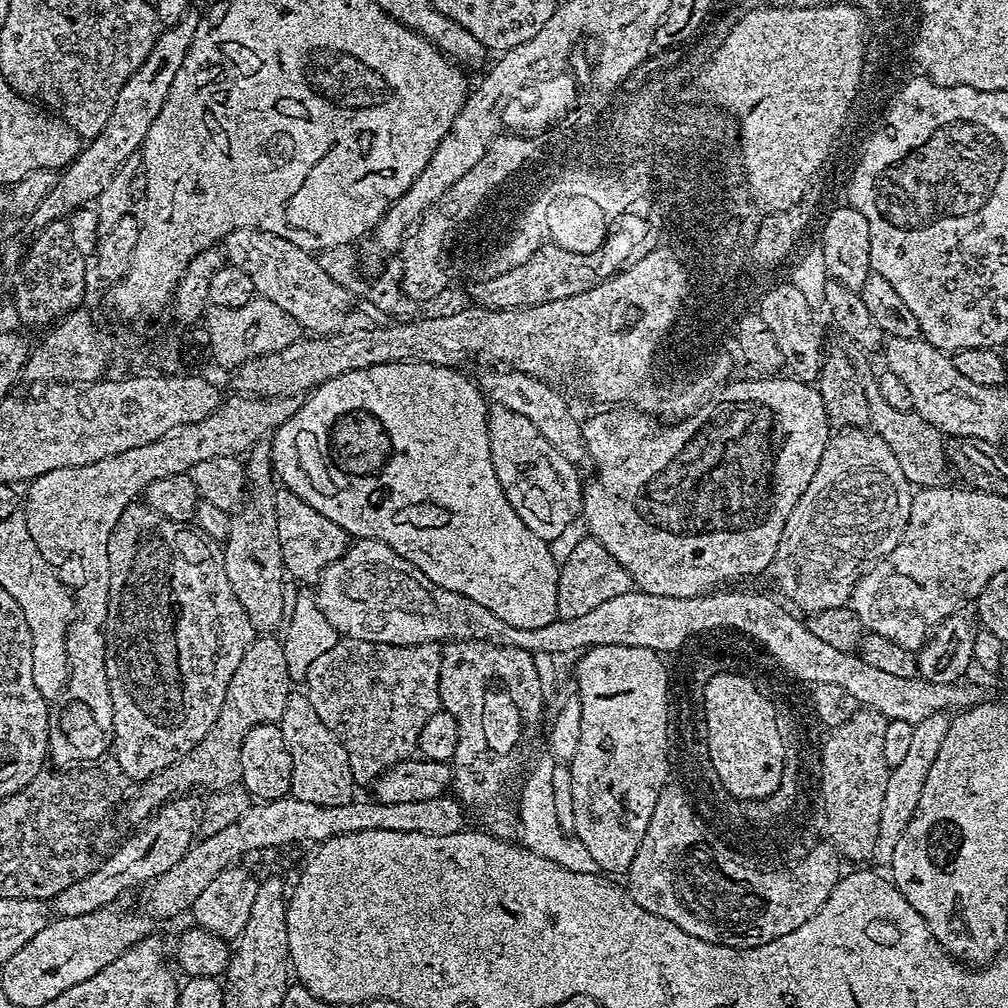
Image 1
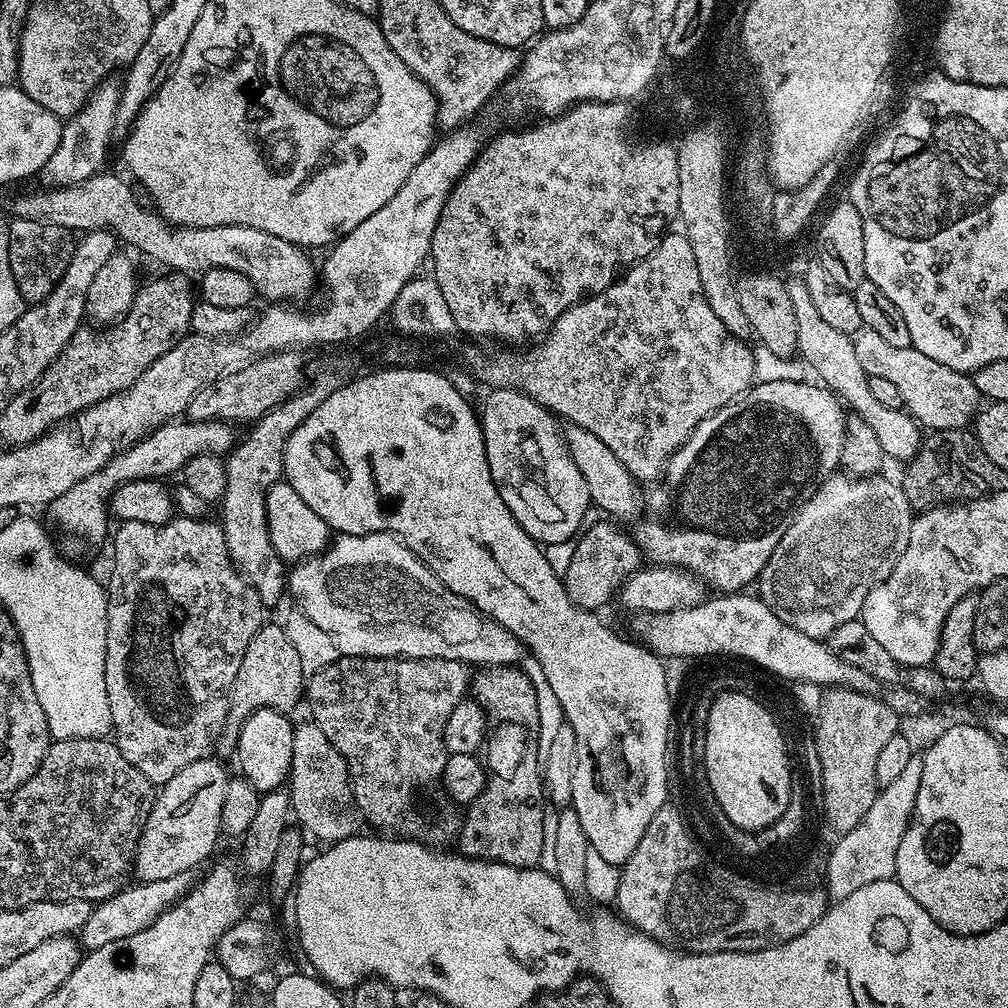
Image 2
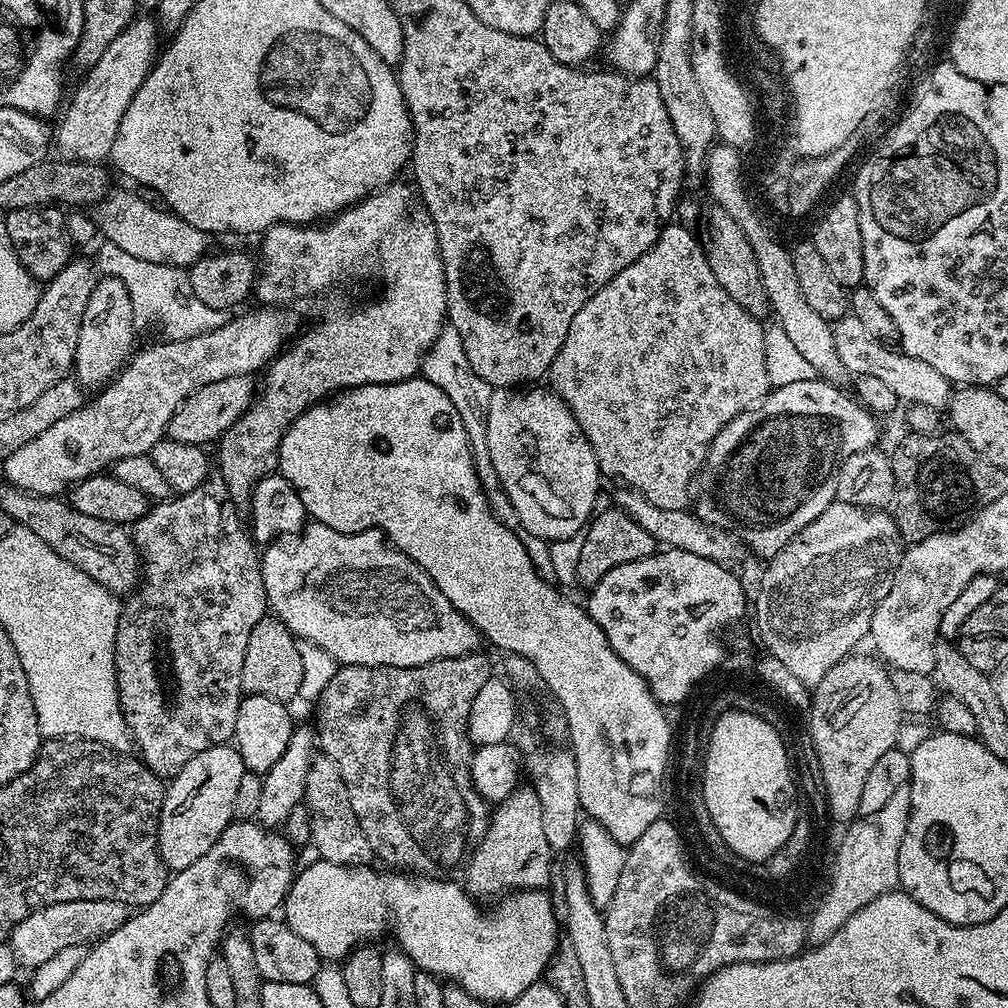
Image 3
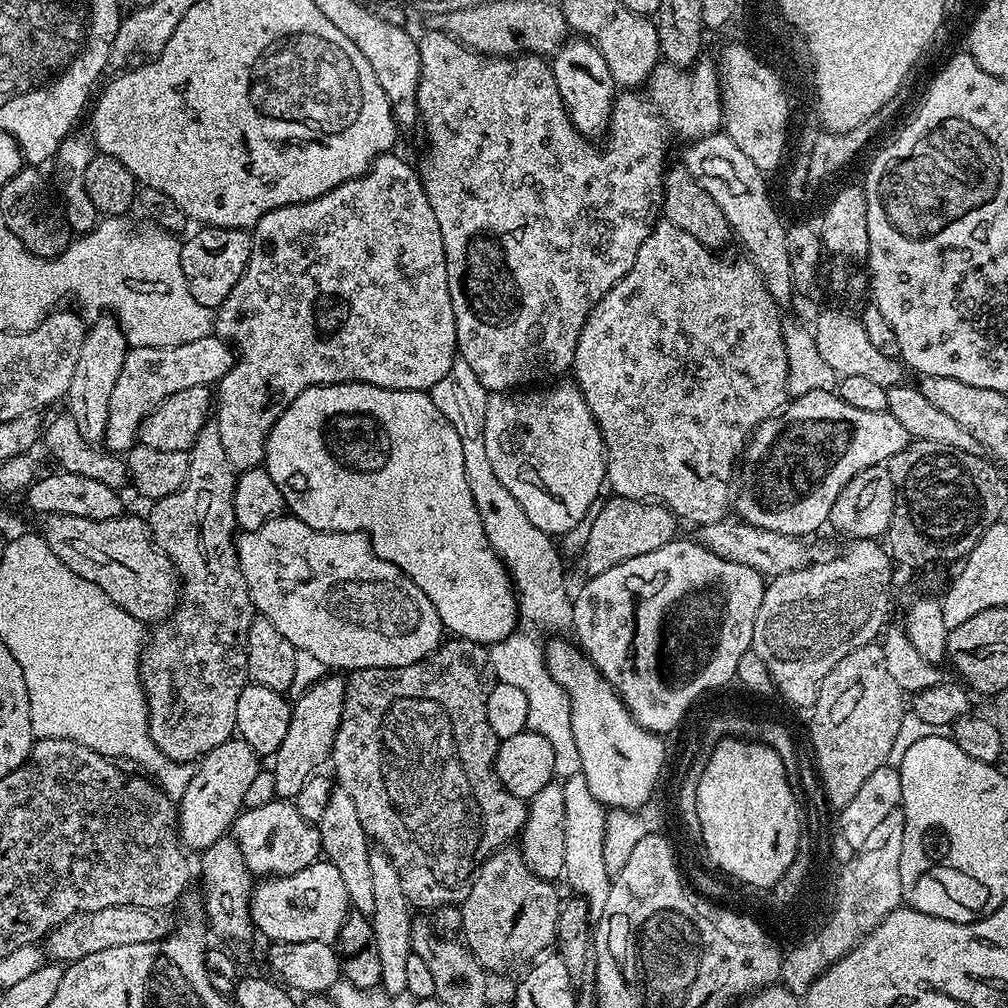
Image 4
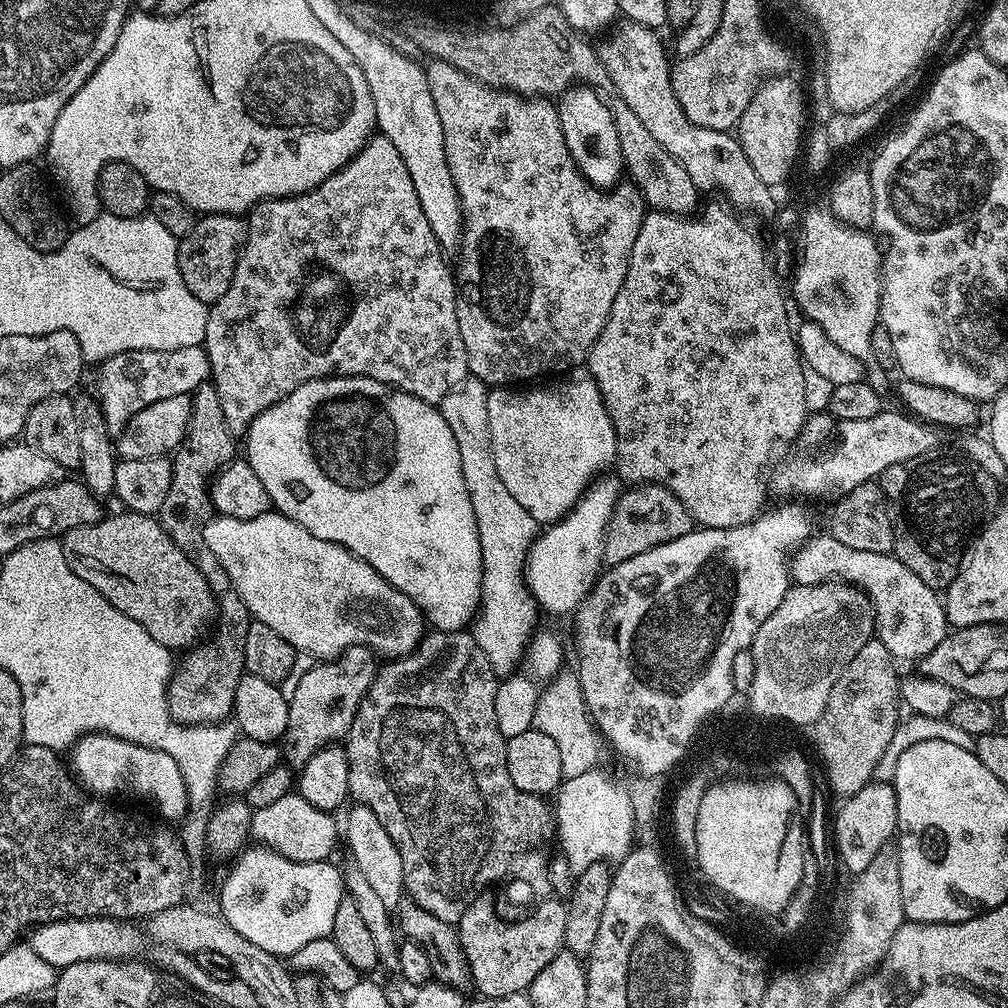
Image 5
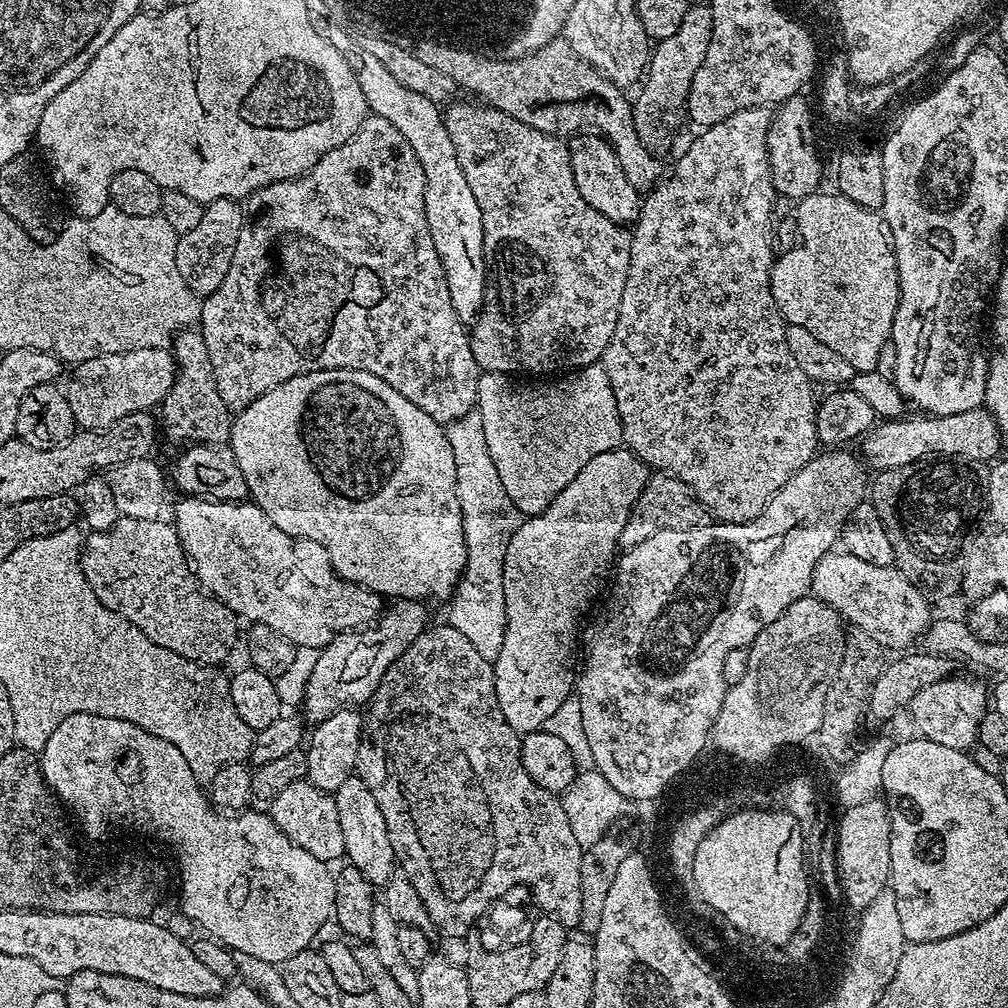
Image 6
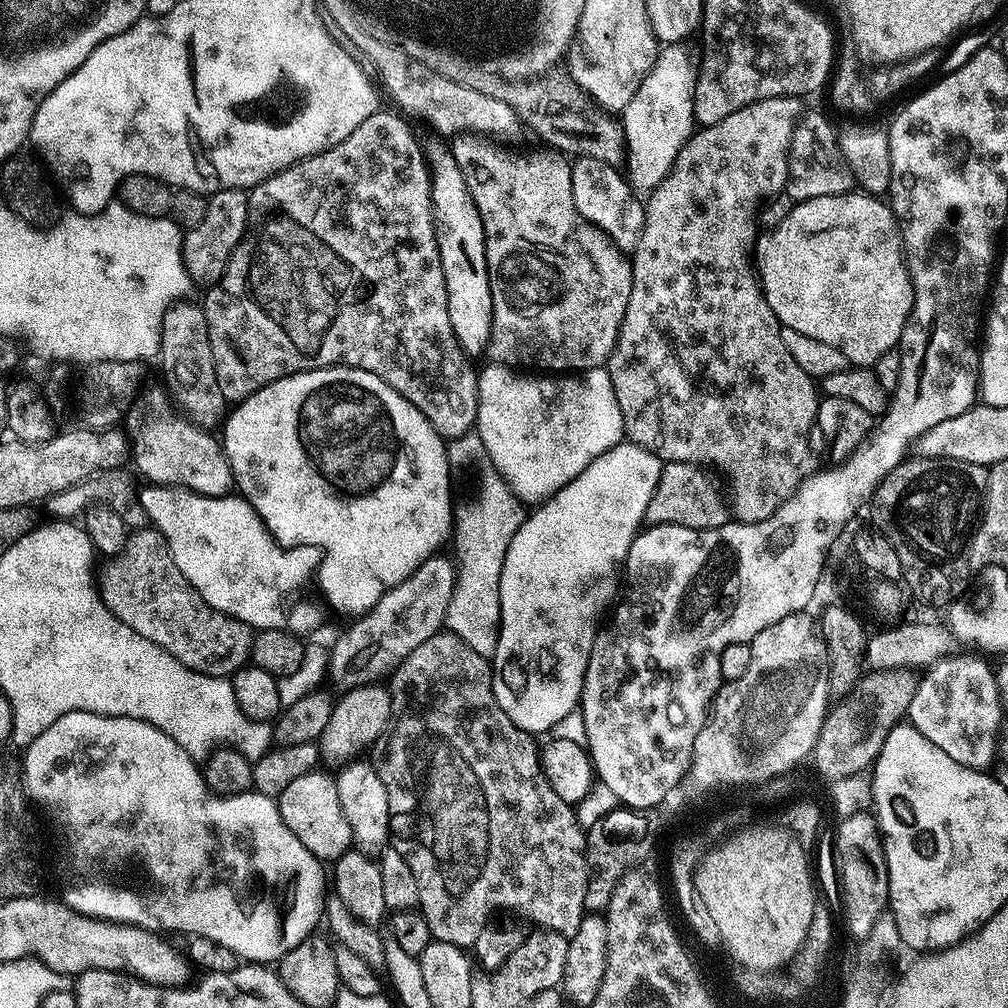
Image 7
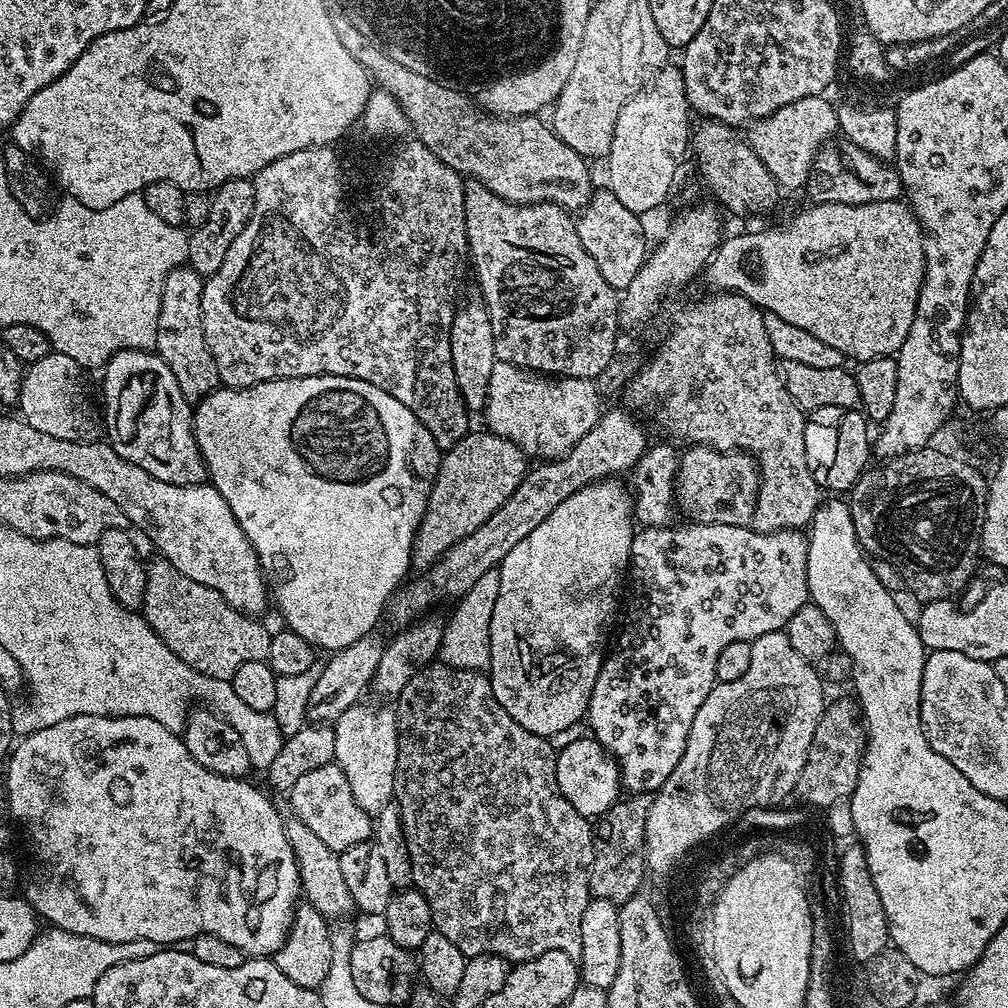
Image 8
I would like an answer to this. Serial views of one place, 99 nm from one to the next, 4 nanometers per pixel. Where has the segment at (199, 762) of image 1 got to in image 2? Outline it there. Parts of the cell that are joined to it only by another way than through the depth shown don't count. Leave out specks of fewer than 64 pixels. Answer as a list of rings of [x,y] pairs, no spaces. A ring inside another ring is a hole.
[[[265,622],[250,638],[246,654],[242,654],[242,666],[238,666],[238,675],[234,677],[234,686],[228,699],[228,717],[222,726],[220,736],[214,745],[215,751],[235,753],[238,734],[250,718],[263,708],[277,708],[282,713],[291,713],[296,703],[301,703],[306,692],[306,677],[302,670],[301,659],[294,650],[293,643],[286,636],[286,630],[279,623]]]

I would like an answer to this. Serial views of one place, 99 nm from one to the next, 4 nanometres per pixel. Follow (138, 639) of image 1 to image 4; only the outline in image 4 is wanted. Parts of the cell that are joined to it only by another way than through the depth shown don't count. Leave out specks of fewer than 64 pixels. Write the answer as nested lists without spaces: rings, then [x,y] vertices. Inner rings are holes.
[[[209,422],[198,430],[198,438],[194,438],[188,458],[190,470],[188,477],[182,487],[177,492],[170,494],[166,498],[155,501],[151,505],[146,523],[148,533],[152,535],[152,540],[157,548],[166,554],[166,558],[176,568],[177,577],[182,581],[180,589],[180,599],[178,607],[172,611],[167,620],[160,621],[151,629],[146,643],[140,653],[140,683],[144,686],[144,697],[148,703],[148,725],[150,726],[150,738],[154,738],[154,746],[162,750],[166,758],[176,761],[177,764],[187,764],[189,762],[199,761],[210,750],[222,746],[222,742],[233,739],[236,732],[236,715],[238,714],[238,694],[242,694],[245,684],[249,683],[248,678],[248,635],[250,626],[256,619],[258,613],[256,607],[252,604],[250,590],[246,586],[246,578],[242,578],[242,570],[238,562],[236,553],[236,542],[238,539],[238,529],[236,526],[236,515],[234,514],[234,490],[236,489],[236,477],[238,475],[233,468],[230,458],[226,458],[226,450],[222,447],[222,434],[218,434],[218,426],[215,422]]]

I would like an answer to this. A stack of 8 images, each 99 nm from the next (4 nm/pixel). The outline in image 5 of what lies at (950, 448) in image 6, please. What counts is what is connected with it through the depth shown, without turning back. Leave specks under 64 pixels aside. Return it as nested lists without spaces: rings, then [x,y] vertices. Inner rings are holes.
[[[824,410],[813,411],[803,430],[800,431],[800,437],[794,442],[794,447],[791,449],[792,457],[780,469],[779,467],[775,469],[770,480],[771,491],[784,496],[780,498],[804,498],[800,496],[839,498],[858,486],[875,481],[890,466],[905,464],[910,458],[918,458],[922,454],[933,451],[940,440],[939,434],[936,433],[939,431],[928,422],[913,418],[903,411],[900,412],[885,410],[874,418],[866,418],[862,422],[850,422],[837,420],[835,416]]]

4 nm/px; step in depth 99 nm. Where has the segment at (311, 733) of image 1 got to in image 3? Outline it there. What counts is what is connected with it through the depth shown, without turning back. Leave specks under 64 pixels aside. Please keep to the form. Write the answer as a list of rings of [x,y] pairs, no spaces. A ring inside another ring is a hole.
[[[313,756],[310,774],[306,774],[304,803],[312,815],[311,847],[320,851],[319,859],[349,866],[363,865],[367,861],[364,859],[369,859],[366,834],[362,834],[362,826],[358,826],[358,818],[354,818],[354,810],[346,794],[346,782],[342,782],[338,766],[328,756]]]

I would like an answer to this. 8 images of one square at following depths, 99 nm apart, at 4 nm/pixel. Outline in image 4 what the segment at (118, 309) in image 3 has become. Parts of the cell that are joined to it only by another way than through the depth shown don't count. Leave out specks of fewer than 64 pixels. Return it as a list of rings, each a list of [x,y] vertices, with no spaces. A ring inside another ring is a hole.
[[[97,316],[100,317],[93,324],[91,321],[87,325],[82,351],[74,365],[74,378],[70,378],[66,397],[66,415],[74,420],[74,426],[78,426],[78,434],[82,434],[82,438],[86,438],[86,442],[93,446],[99,445],[106,434],[106,418],[110,418],[110,394],[114,394],[114,382],[118,382],[122,362],[126,362],[130,347],[115,316]]]

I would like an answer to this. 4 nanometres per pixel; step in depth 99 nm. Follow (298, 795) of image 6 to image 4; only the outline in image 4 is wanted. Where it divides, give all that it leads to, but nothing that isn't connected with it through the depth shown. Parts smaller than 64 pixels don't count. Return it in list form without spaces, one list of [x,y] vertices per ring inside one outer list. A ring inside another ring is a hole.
[[[279,798],[266,806],[244,808],[232,823],[230,835],[244,855],[248,871],[256,878],[275,878],[298,874],[321,859],[320,829],[298,814],[295,803]]]

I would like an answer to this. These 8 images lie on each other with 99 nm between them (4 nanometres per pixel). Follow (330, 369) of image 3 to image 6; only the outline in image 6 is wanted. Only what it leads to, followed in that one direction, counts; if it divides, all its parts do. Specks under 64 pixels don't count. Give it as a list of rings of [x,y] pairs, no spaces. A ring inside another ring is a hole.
[[[371,114],[365,115],[360,129],[349,140],[326,153],[304,175],[257,188],[247,197],[242,234],[238,238],[238,246],[234,246],[234,262],[230,262],[230,270],[226,270],[222,286],[218,286],[214,294],[203,297],[198,331],[206,342],[206,350],[210,350],[210,366],[218,394],[234,414],[239,414],[246,406],[250,406],[250,402],[262,398],[262,394],[274,390],[274,386],[282,386],[282,382],[300,376],[303,372],[320,372],[324,368],[357,368],[366,374],[374,374],[374,378],[382,378],[382,382],[386,382],[386,386],[394,386],[402,398],[410,398],[418,410],[426,410],[430,418],[447,425],[473,411],[476,387],[482,375],[482,369],[476,365],[472,353],[469,329],[460,323],[450,302],[446,274],[442,270],[438,250],[434,250],[434,238],[430,238],[422,168],[418,166],[410,144],[406,138],[402,138],[402,134],[398,134],[397,128],[386,122],[386,118]]]

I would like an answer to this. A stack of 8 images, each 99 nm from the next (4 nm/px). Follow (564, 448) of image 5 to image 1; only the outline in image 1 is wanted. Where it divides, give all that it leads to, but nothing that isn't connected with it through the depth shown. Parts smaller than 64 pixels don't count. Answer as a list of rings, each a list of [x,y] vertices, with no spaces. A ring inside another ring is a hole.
[[[492,404],[488,410],[490,454],[494,462],[494,474],[502,482],[502,490],[514,506],[518,518],[538,534],[538,538],[551,541],[570,526],[582,512],[582,479],[577,465],[572,464],[522,414],[514,414],[501,404]]]

